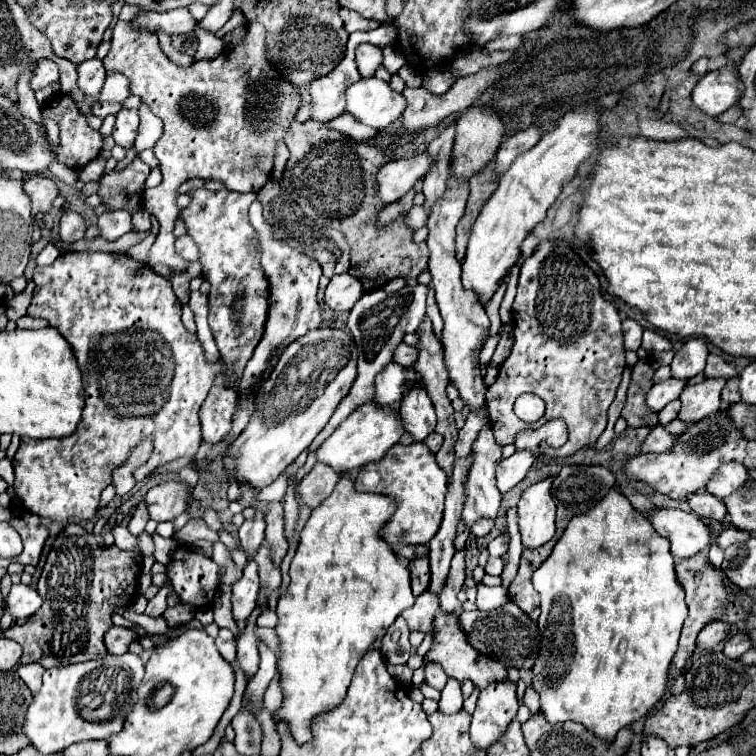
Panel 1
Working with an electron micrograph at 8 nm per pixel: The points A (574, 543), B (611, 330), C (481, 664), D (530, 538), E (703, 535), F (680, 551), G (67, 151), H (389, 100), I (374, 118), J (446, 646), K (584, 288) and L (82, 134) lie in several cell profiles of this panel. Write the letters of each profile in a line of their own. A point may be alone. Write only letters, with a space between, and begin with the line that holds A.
A
B K
C J
D
E F
G L
H I

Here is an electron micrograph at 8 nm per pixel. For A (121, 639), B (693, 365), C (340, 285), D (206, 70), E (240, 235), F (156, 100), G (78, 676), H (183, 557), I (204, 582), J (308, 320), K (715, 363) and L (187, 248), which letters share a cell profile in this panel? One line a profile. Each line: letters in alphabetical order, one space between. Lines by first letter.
A
B
C
D F
E
G
H I
J
K
L

